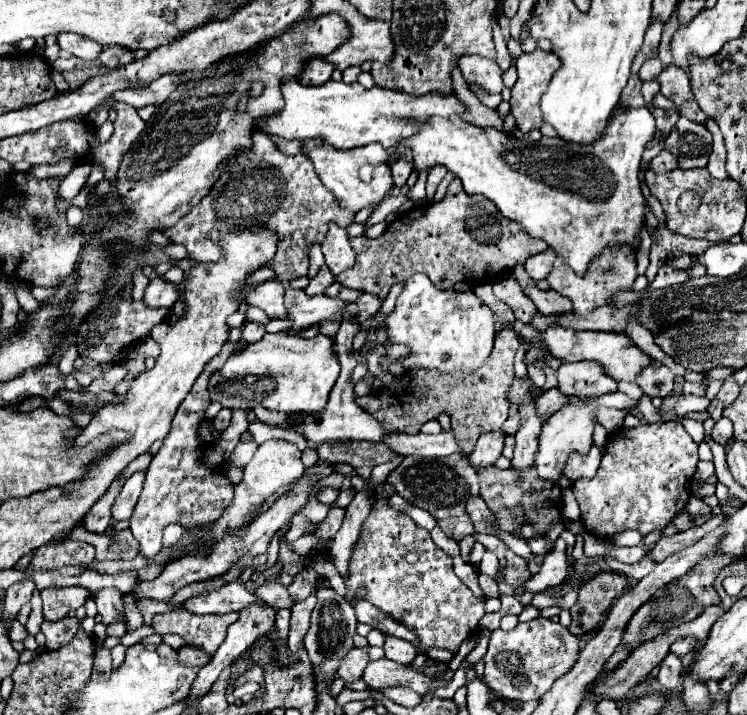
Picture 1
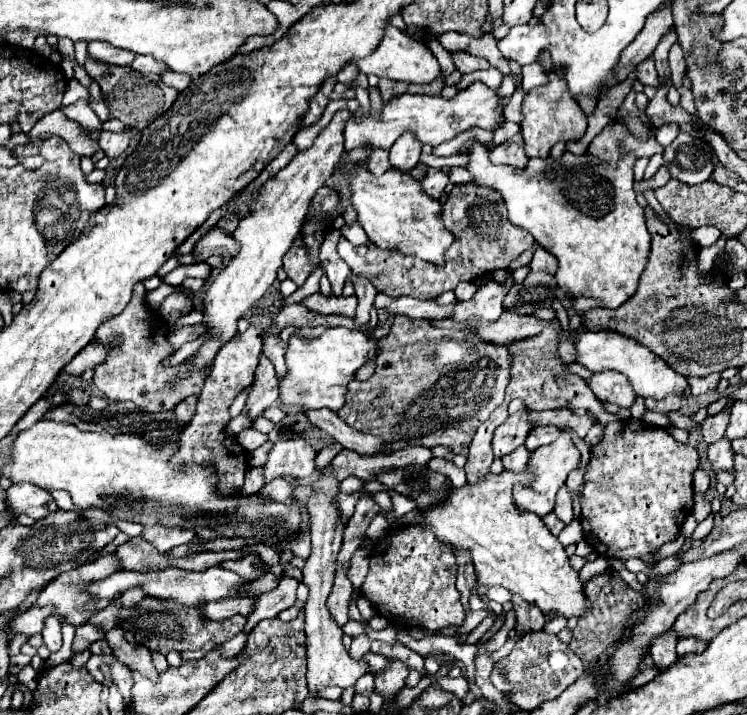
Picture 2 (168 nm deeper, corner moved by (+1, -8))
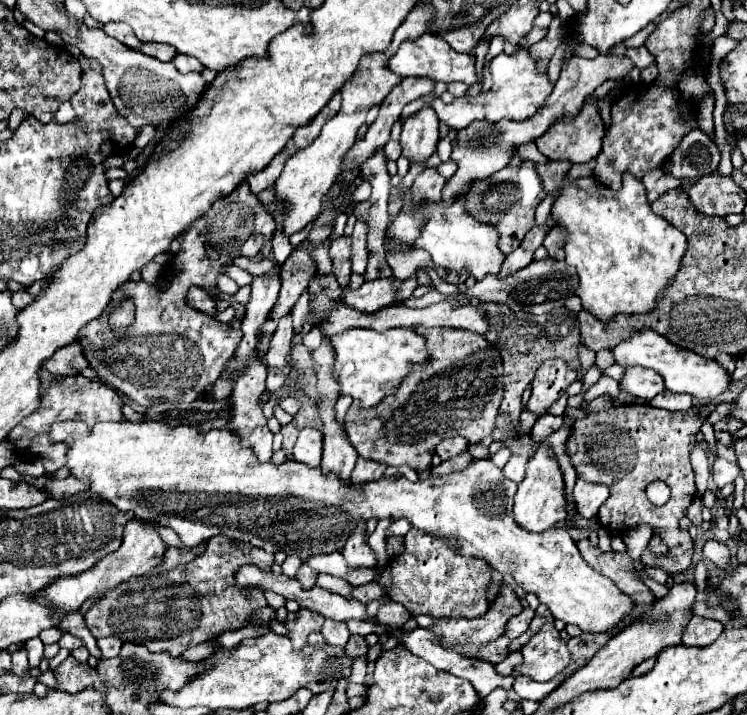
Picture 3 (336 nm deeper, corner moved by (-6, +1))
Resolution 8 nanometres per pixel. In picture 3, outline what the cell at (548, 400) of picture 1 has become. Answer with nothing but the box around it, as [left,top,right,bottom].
[530,413,562,441]

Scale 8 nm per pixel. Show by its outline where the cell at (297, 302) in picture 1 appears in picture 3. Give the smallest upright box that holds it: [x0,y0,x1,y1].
[342,279,396,313]

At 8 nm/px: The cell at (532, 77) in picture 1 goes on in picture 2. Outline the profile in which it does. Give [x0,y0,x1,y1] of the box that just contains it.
[521,72,587,158]

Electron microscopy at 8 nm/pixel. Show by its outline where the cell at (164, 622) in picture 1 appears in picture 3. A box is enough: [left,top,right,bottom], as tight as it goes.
[84,535,274,657]

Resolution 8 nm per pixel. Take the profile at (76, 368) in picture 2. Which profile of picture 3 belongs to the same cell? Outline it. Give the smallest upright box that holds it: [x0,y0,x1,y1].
[44,341,88,375]

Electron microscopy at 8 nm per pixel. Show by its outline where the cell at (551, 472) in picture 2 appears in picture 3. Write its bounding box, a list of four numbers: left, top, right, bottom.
[514,441,566,531]

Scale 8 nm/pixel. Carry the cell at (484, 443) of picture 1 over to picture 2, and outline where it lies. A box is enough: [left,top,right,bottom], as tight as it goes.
[493,408,535,458]

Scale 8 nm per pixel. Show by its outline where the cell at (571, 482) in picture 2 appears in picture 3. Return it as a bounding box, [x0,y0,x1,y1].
[574,479,608,519]

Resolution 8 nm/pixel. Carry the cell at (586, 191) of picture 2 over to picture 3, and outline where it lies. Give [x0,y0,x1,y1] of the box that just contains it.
[552,173,686,319]

